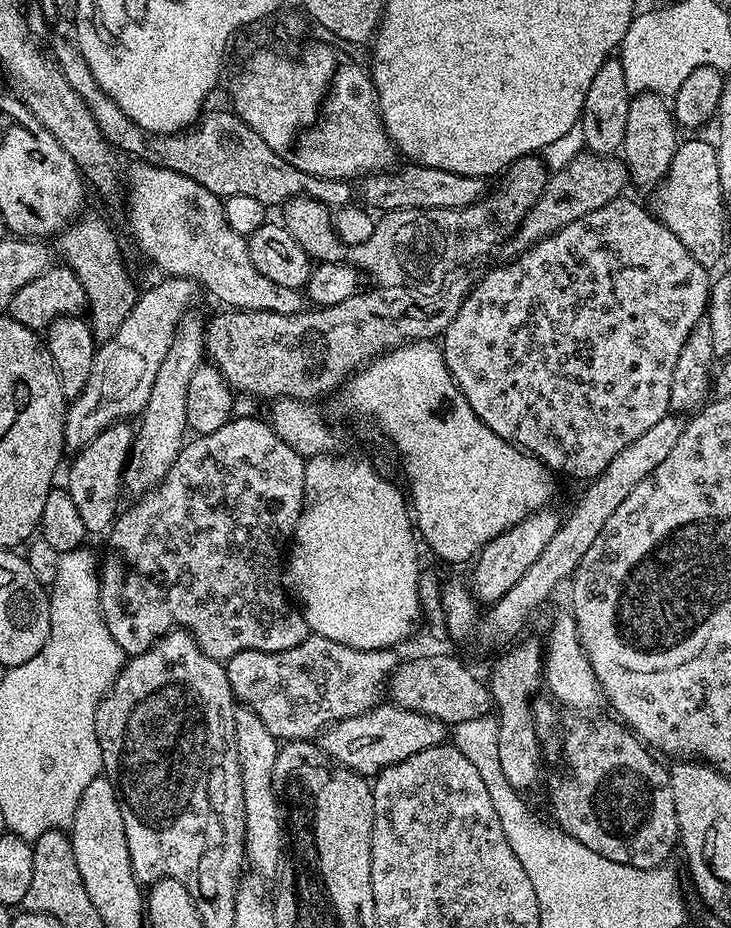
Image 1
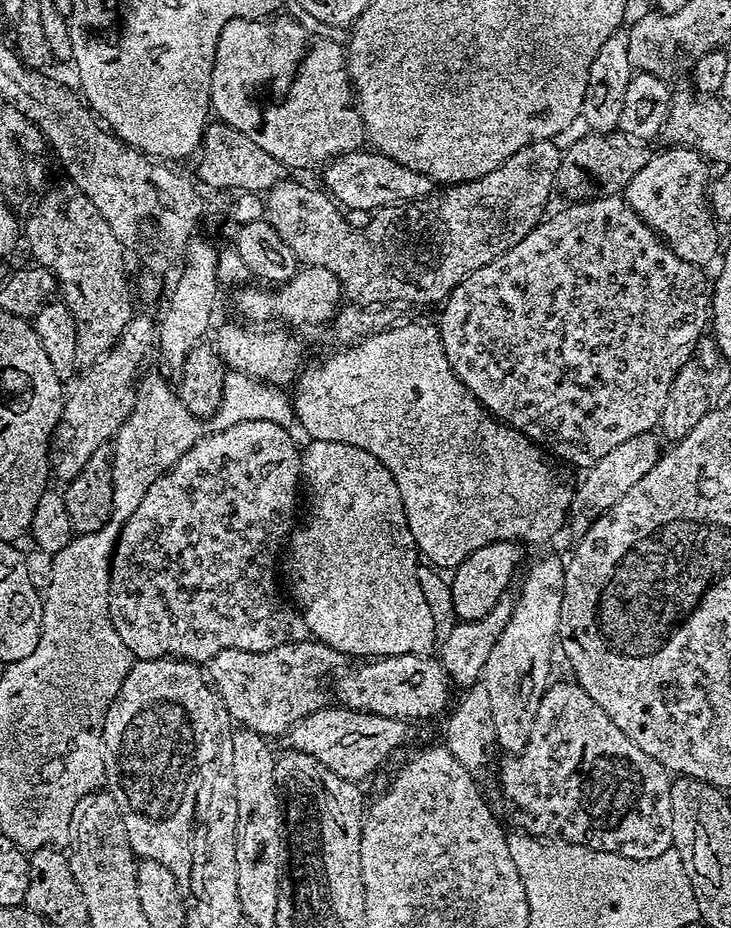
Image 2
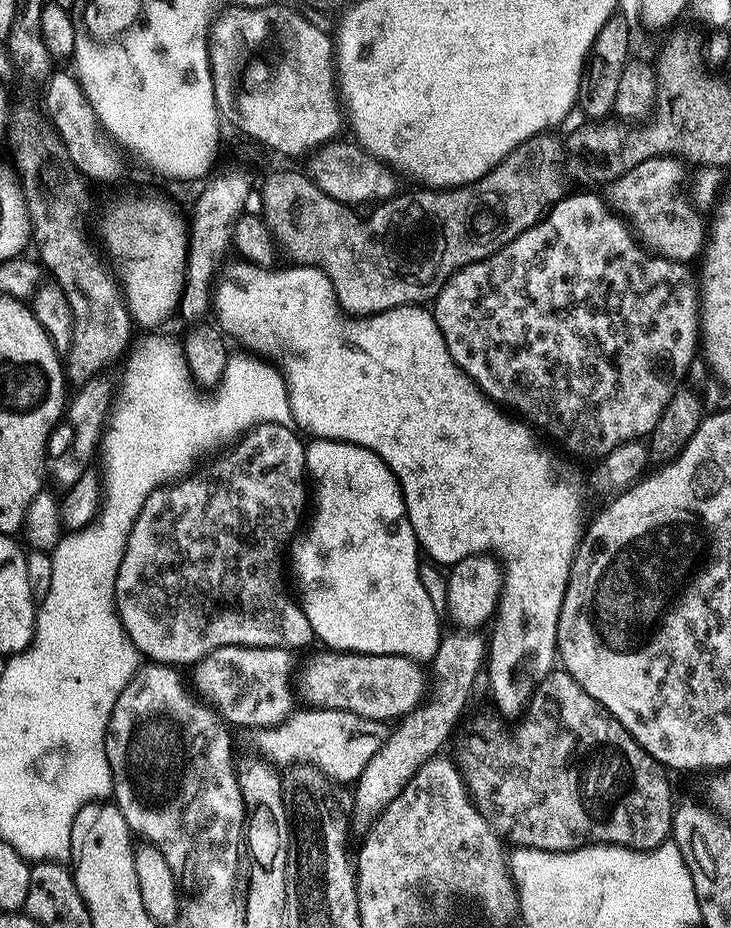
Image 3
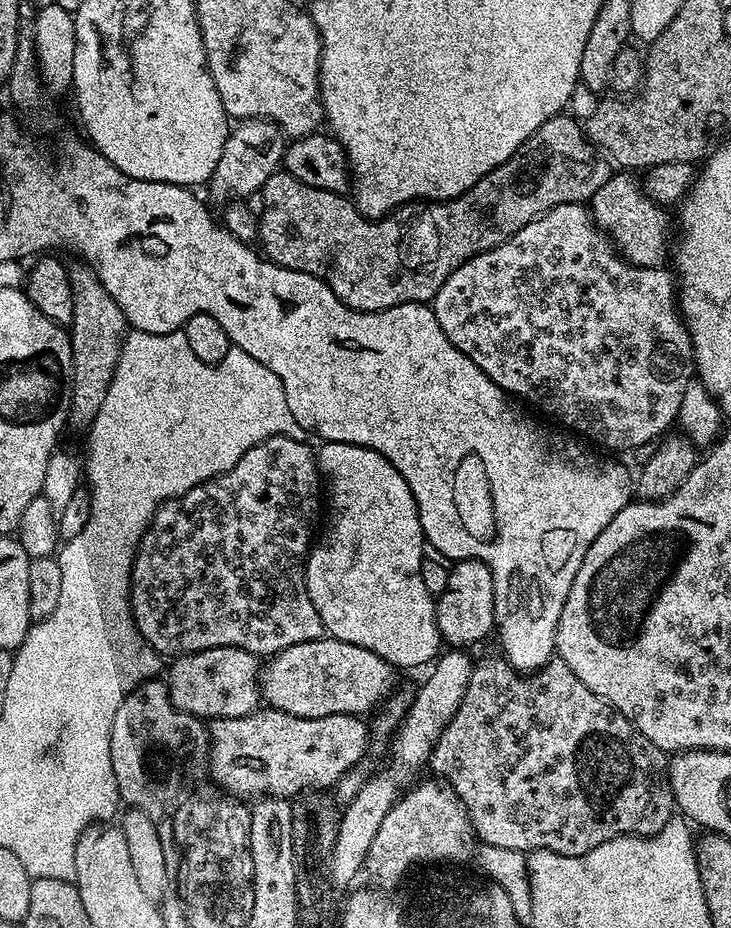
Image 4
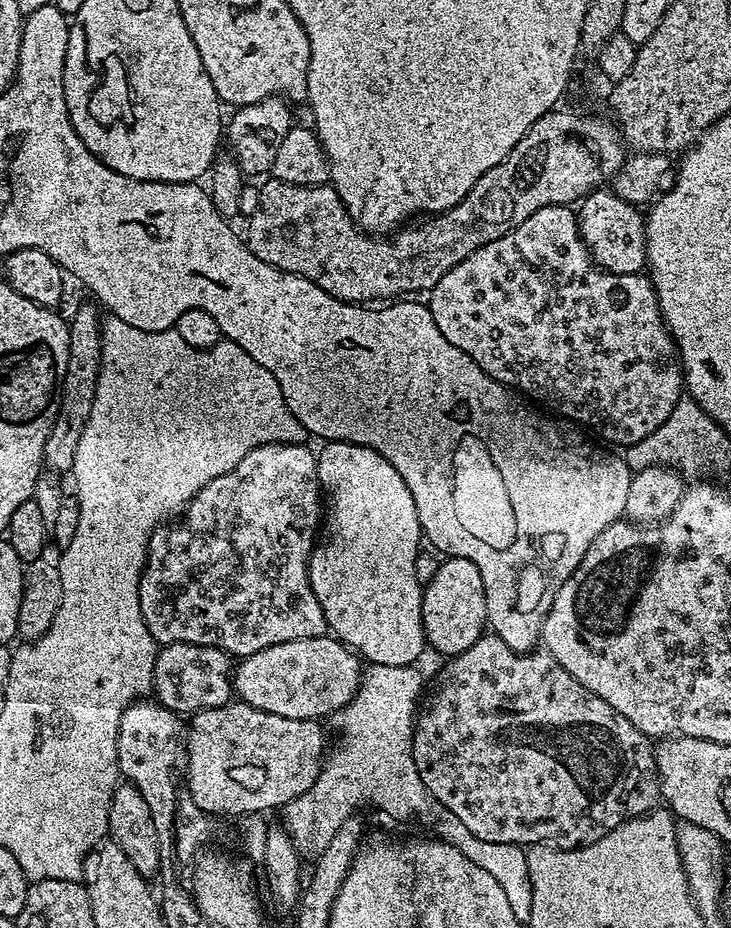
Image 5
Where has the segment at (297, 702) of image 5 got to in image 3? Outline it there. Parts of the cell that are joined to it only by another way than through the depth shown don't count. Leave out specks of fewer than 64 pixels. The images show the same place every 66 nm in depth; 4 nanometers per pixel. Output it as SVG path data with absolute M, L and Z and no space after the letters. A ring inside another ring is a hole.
M320 650L296 676L296 690L309 707L346 709L371 720L390 722L419 707L426 692L426 676L415 661L402 655L366 655L337 650Z

